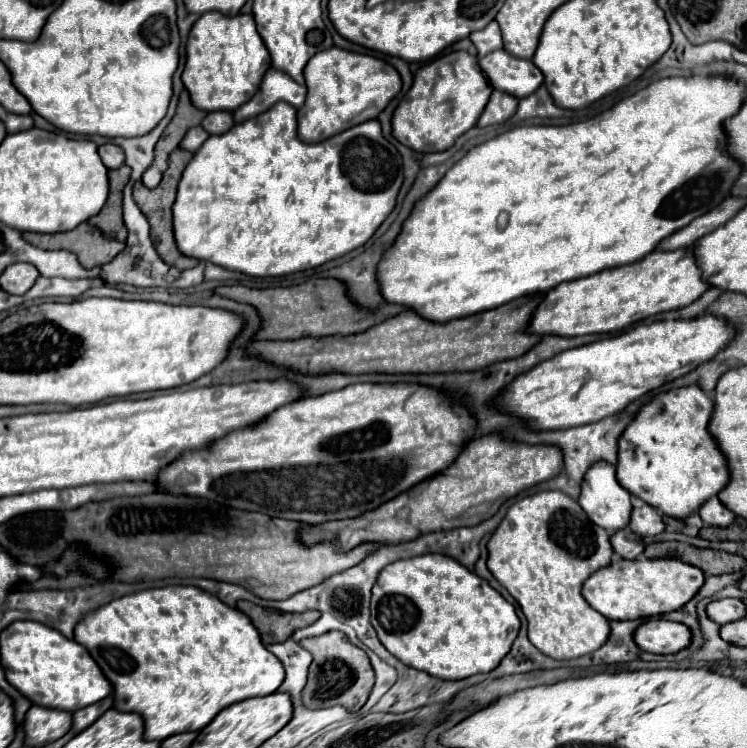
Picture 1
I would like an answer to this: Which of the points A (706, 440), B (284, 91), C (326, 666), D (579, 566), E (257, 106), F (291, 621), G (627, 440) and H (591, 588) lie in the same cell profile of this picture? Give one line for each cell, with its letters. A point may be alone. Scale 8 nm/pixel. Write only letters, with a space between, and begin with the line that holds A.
A G
B E
C
D
F
H

